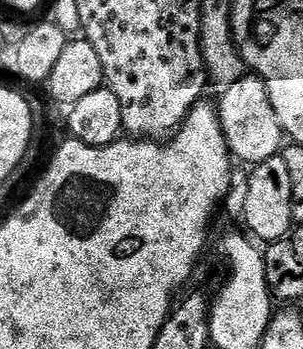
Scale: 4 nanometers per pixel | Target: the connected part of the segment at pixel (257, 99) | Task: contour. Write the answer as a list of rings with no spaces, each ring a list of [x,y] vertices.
[[[246,74],[236,84],[228,86],[223,94],[218,102],[219,118],[231,155],[237,161],[248,163],[248,166],[277,157],[285,145],[286,133],[272,107],[266,82],[258,75]]]

